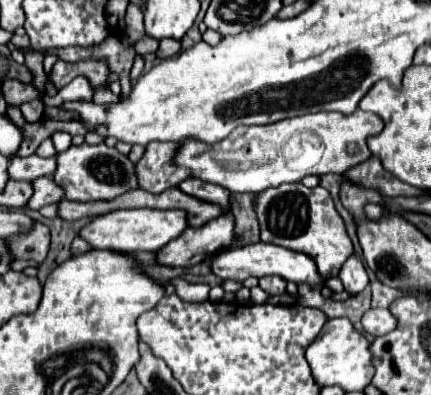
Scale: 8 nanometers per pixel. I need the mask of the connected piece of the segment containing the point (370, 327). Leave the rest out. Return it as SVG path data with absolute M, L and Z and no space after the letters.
M368 309L362 315L362 327L372 337L378 337L390 333L396 327L396 319L388 309Z

